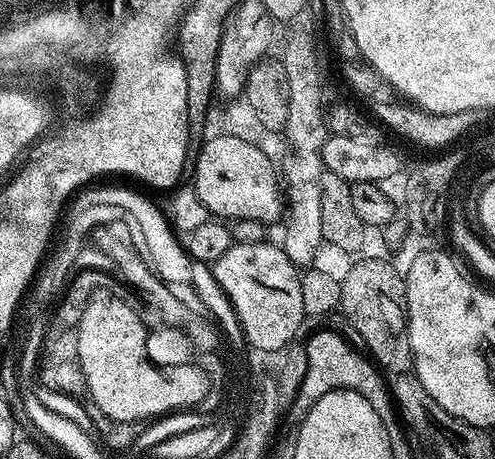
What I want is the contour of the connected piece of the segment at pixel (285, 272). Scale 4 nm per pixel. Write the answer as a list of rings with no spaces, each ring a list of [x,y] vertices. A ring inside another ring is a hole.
[[[263,239],[256,243],[231,244],[218,261],[213,262],[212,270],[219,287],[230,300],[238,321],[242,325],[247,346],[260,351],[272,351],[274,348],[284,349],[295,340],[294,337],[306,317],[304,298],[300,296],[302,282],[299,270],[290,262],[288,255],[282,250],[281,244],[269,245],[269,240]]]

